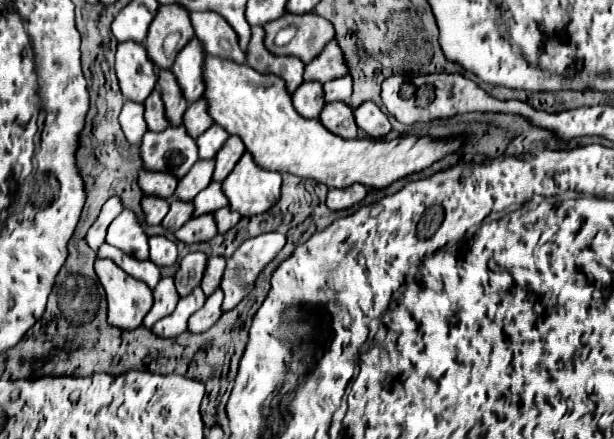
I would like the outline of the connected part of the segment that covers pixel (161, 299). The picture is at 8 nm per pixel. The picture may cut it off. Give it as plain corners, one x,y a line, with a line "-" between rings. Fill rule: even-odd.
162,278
158,282
158,286
152,290
152,294
154,294
154,306
144,316
144,322
142,322
146,328
150,328
160,318
168,316
172,312
172,308
176,306
176,300
180,298
180,296
176,296
176,286
174,286
172,278

